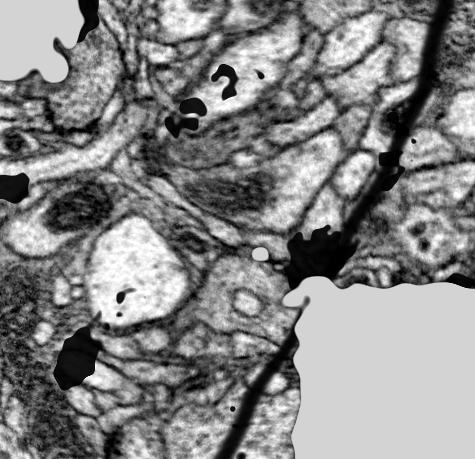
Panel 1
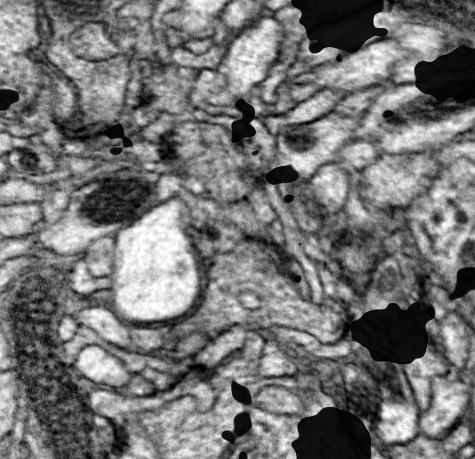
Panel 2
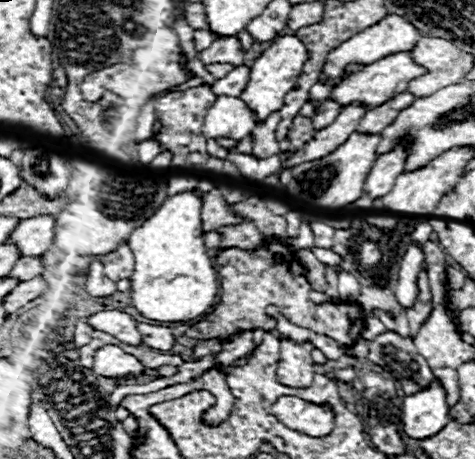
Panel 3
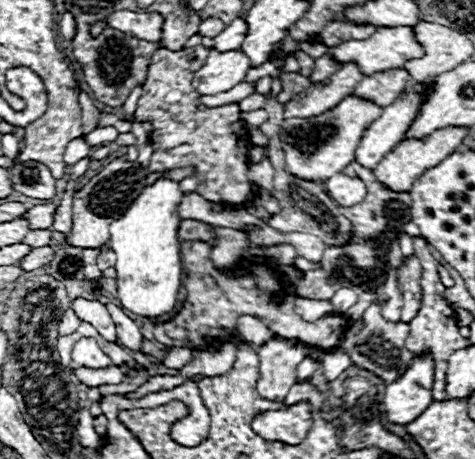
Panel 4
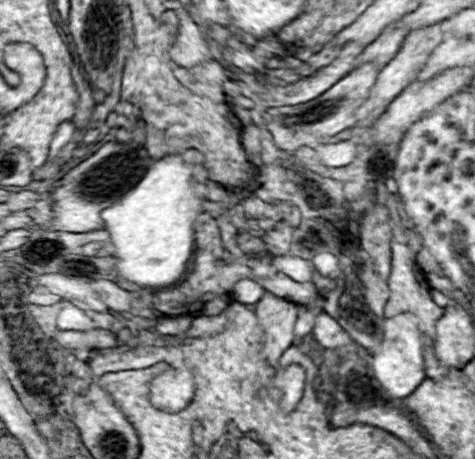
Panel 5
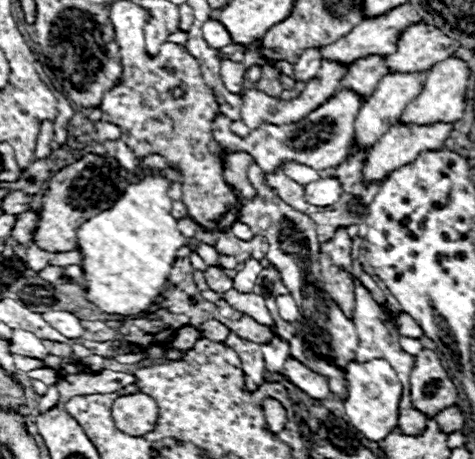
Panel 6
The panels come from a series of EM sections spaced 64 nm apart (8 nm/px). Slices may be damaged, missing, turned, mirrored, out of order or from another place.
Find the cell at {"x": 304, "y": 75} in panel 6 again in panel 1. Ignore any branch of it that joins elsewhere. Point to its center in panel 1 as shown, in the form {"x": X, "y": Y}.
{"x": 315, "y": 92}

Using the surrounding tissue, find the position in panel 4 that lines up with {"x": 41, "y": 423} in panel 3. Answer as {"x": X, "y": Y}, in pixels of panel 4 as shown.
{"x": 9, "y": 415}

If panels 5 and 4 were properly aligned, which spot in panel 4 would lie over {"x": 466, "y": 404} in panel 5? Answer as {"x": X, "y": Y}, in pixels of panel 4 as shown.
{"x": 470, "y": 427}

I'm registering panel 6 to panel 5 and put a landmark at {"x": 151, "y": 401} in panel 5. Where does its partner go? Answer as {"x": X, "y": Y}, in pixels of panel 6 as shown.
{"x": 116, "y": 424}

